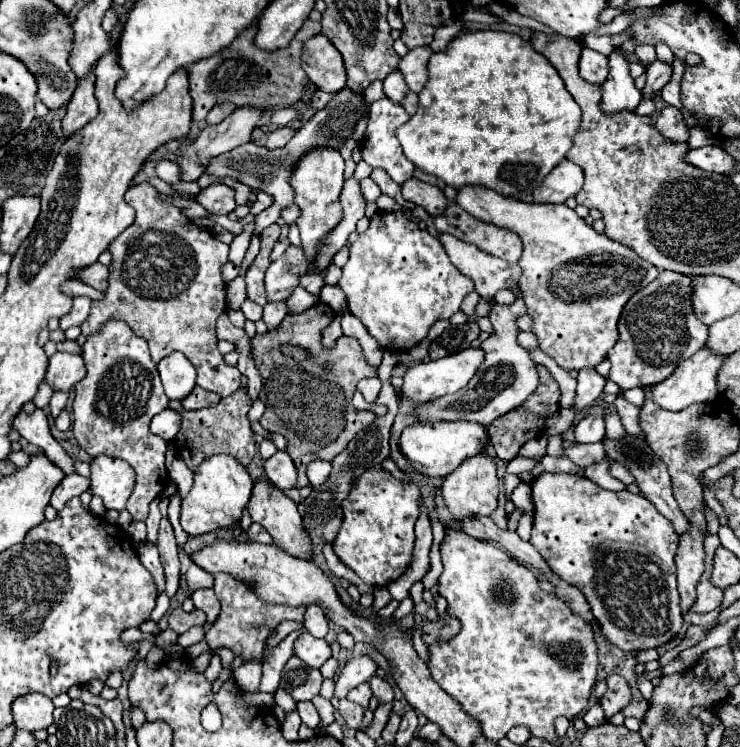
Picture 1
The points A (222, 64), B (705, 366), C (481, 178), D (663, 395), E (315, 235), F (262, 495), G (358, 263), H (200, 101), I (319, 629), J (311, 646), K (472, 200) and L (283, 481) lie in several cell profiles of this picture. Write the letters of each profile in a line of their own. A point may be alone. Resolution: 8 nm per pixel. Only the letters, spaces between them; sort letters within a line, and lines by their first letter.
A H
B D
C
E
F
G
I
J
K
L

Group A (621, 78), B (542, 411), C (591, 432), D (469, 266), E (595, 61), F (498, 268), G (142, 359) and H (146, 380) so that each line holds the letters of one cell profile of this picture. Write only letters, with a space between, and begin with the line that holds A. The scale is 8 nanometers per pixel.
A
B
C
D F
E
G H

